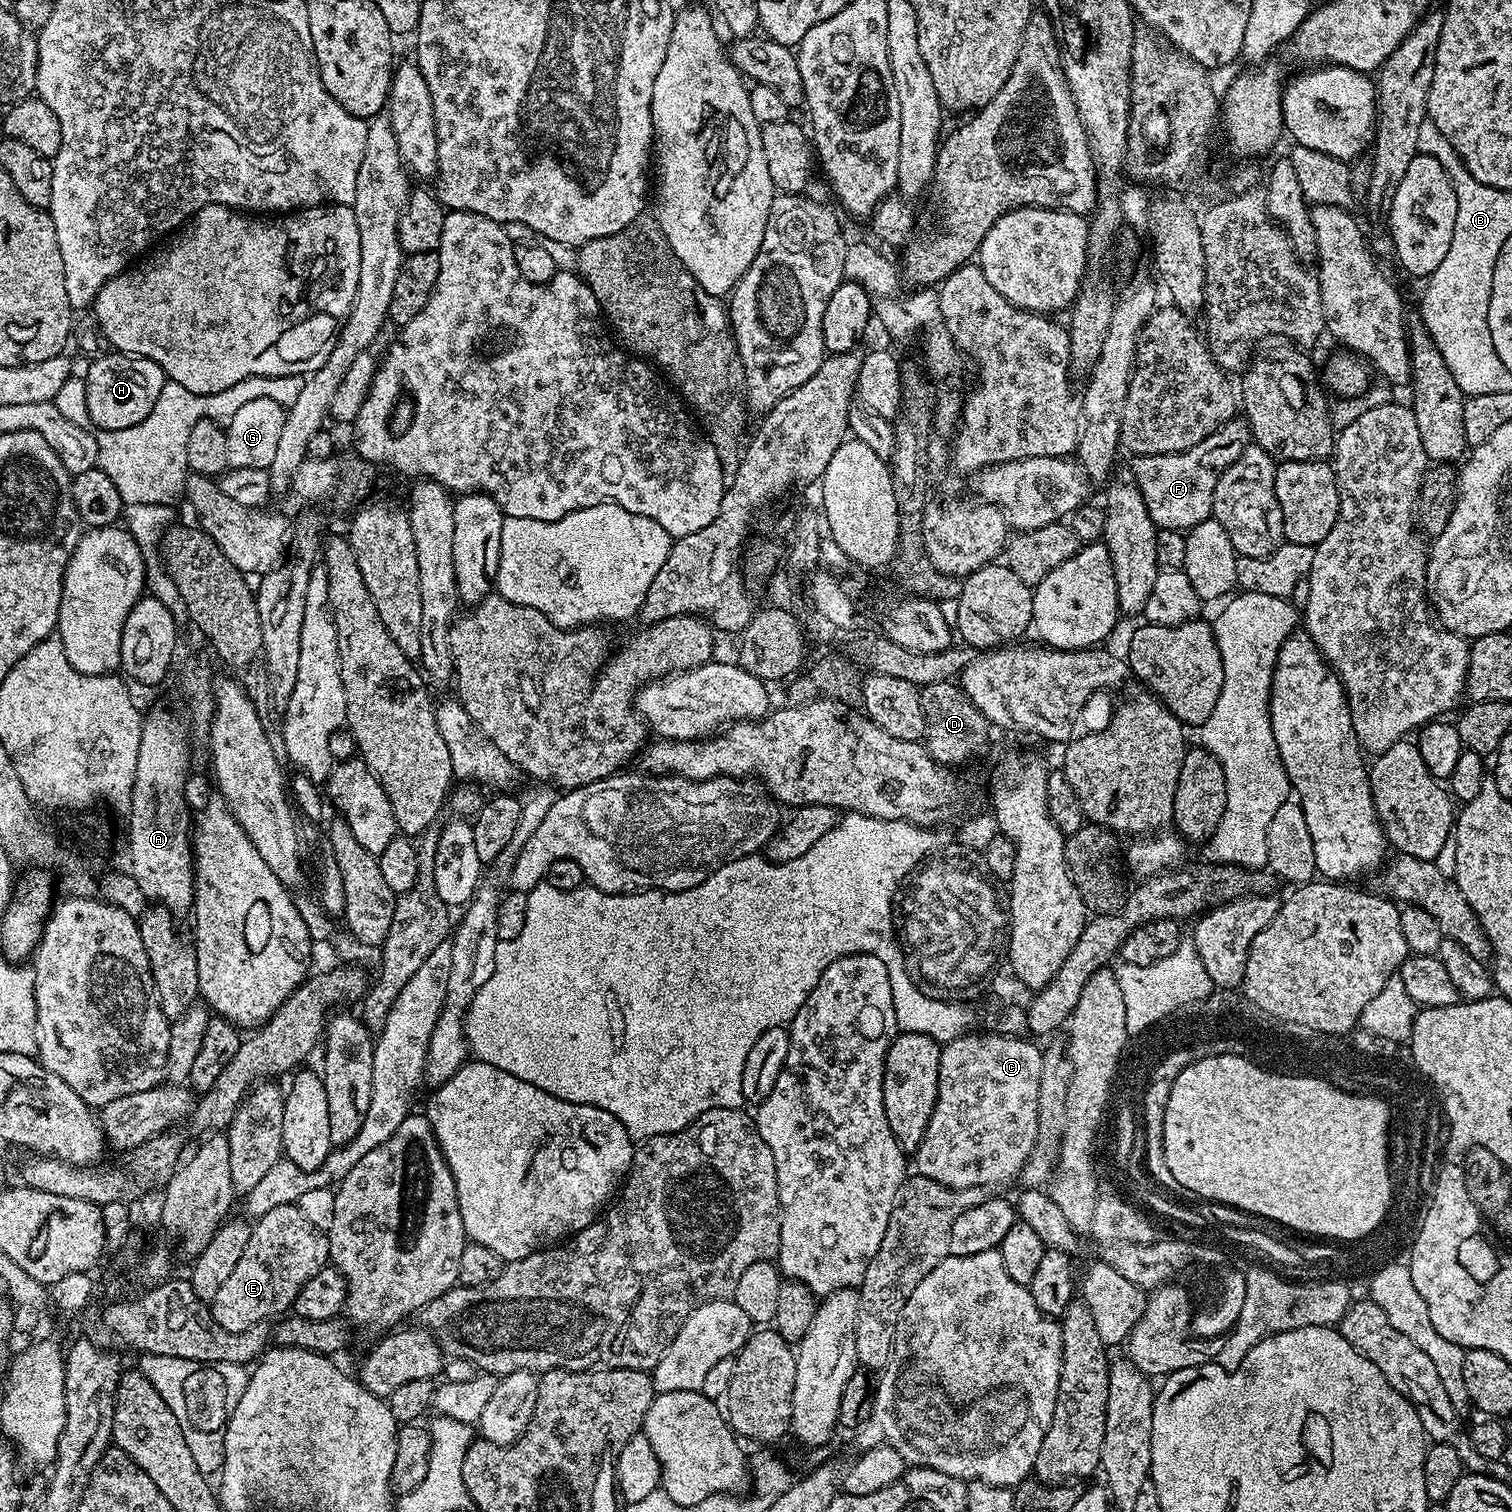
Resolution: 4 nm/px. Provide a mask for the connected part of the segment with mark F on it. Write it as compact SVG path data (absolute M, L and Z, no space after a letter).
M1233 418L1226 421L1218 430L1214 430L1214 434L1202 438L1198 446L1190 446L1190 450L1136 456L1133 459L1130 476L1136 489L1142 494L1146 502L1146 510L1150 510L1150 518L1156 523L1157 529L1169 528L1175 532L1184 532L1196 526L1198 522L1209 519L1214 502L1214 486L1218 486L1218 478L1239 458L1242 450L1248 448L1249 443L1250 433L1247 420Z

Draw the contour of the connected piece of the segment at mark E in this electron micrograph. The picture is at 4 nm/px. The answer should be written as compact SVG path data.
M299 1203L274 1206L274 1210L262 1214L252 1224L250 1242L246 1242L246 1251L243 1252L242 1259L235 1264L230 1278L222 1282L222 1290L218 1290L218 1294L214 1294L210 1301L214 1322L227 1332L241 1332L255 1324L271 1321L271 1316L279 1317L287 1313L295 1305L298 1290L302 1290L302 1286L306 1286L306 1282L317 1276L328 1263L328 1234L318 1230L314 1222L306 1219Z

